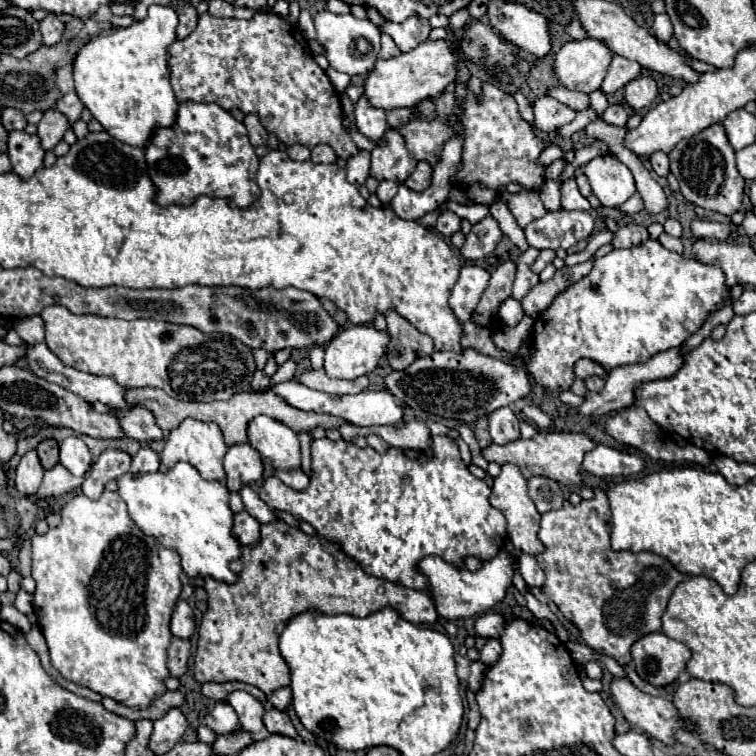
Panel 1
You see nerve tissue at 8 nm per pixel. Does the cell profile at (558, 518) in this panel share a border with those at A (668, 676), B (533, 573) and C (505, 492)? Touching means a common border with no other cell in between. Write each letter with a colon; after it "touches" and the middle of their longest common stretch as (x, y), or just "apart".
A: touches (636, 640)
B: touches (541, 570)
C: touches (538, 538)

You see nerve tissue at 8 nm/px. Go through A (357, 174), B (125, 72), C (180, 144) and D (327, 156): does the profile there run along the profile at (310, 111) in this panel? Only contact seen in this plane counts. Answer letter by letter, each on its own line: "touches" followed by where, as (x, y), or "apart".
A: touches (353, 156)
B: touches (169, 73)
C: touches (206, 102)
D: touches (328, 145)

